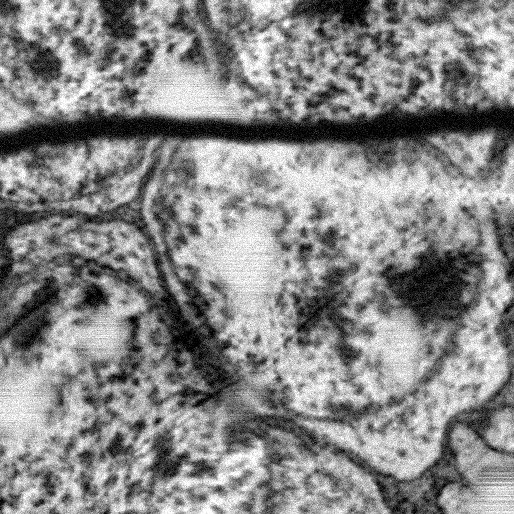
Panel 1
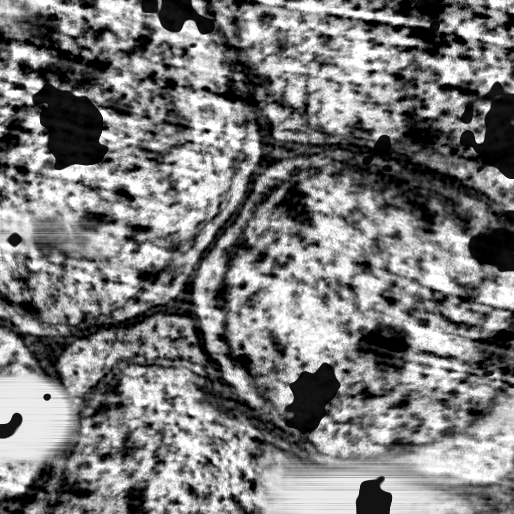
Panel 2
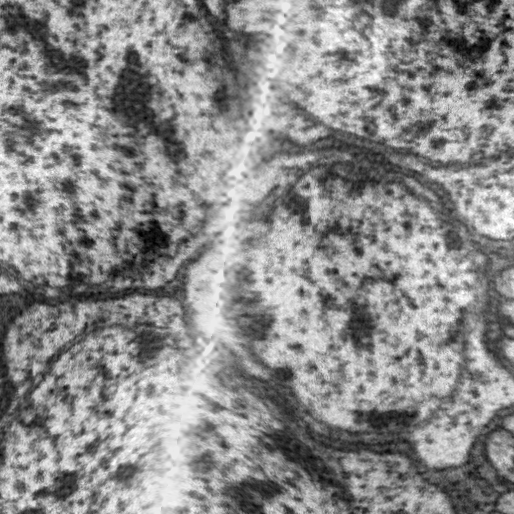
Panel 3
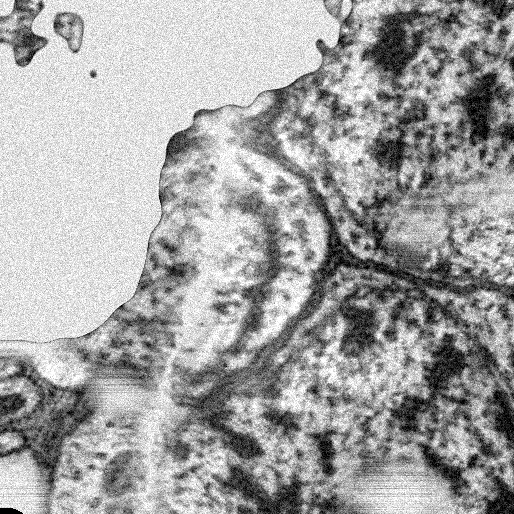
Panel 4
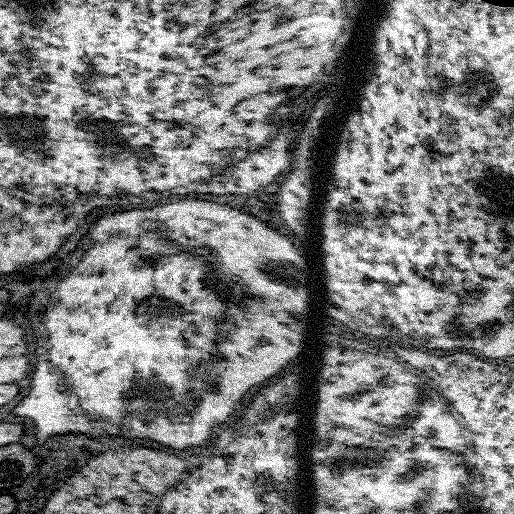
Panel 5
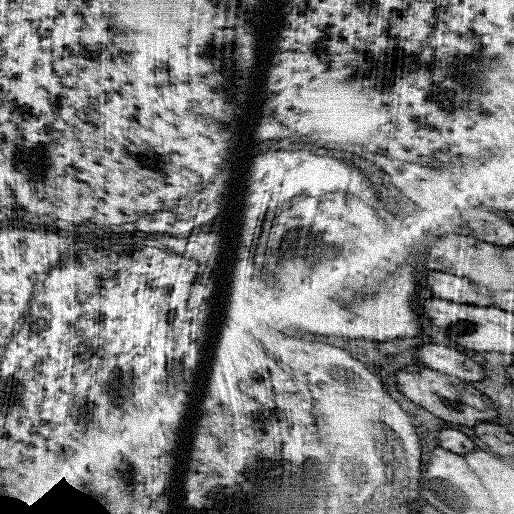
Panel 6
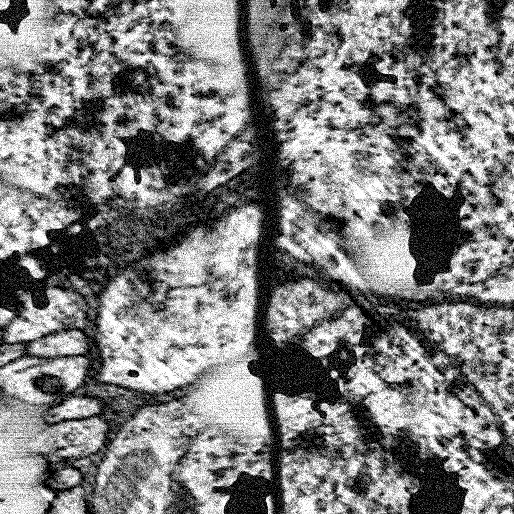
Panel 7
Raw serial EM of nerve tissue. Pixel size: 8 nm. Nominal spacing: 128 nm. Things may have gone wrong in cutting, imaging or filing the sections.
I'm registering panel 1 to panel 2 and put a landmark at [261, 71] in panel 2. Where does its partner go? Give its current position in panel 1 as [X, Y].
[237, 59]

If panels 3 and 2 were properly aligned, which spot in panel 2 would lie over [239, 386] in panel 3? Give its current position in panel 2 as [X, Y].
[270, 430]

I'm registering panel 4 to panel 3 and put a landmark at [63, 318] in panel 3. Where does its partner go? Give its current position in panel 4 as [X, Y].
[456, 301]

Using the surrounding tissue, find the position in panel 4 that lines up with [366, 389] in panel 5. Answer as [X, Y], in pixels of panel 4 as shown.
[414, 326]

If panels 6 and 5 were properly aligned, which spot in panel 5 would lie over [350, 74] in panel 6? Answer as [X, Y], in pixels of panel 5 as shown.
[132, 140]

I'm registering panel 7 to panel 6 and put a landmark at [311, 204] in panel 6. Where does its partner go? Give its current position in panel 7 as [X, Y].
[166, 269]

